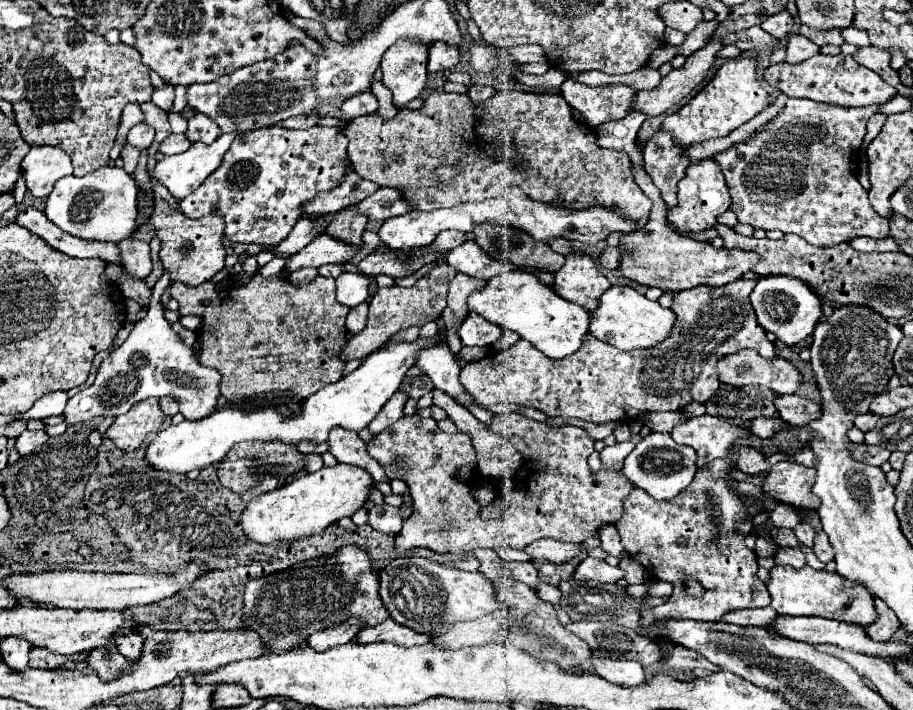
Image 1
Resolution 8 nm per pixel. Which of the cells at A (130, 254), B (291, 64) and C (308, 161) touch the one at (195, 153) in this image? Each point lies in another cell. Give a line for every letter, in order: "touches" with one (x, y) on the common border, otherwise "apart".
A: apart
B: touches (230, 132)
C: touches (214, 169)

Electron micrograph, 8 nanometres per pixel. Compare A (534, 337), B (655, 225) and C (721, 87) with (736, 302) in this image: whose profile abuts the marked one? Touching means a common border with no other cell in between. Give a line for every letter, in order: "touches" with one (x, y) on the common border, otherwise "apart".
A: touches (548, 356)
B: touches (707, 285)
C: apart

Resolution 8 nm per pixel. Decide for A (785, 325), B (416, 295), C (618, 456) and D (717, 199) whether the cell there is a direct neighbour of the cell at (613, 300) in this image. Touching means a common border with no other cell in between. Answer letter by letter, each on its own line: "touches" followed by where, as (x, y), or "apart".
A: apart
B: apart
C: apart
D: apart

